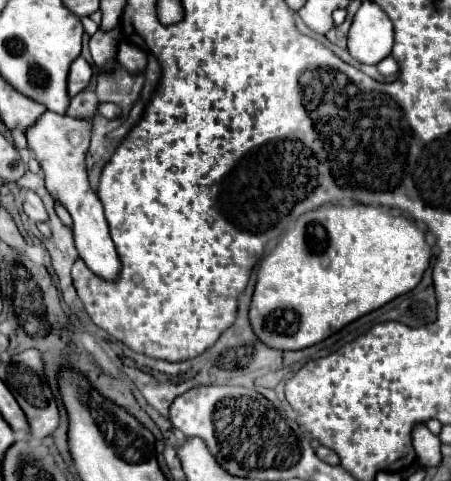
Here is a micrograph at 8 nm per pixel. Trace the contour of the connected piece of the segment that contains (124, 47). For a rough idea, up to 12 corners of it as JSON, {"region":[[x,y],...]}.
{"region":[[122,41],[117,61],[130,73],[140,73],[147,55],[138,46]]}

